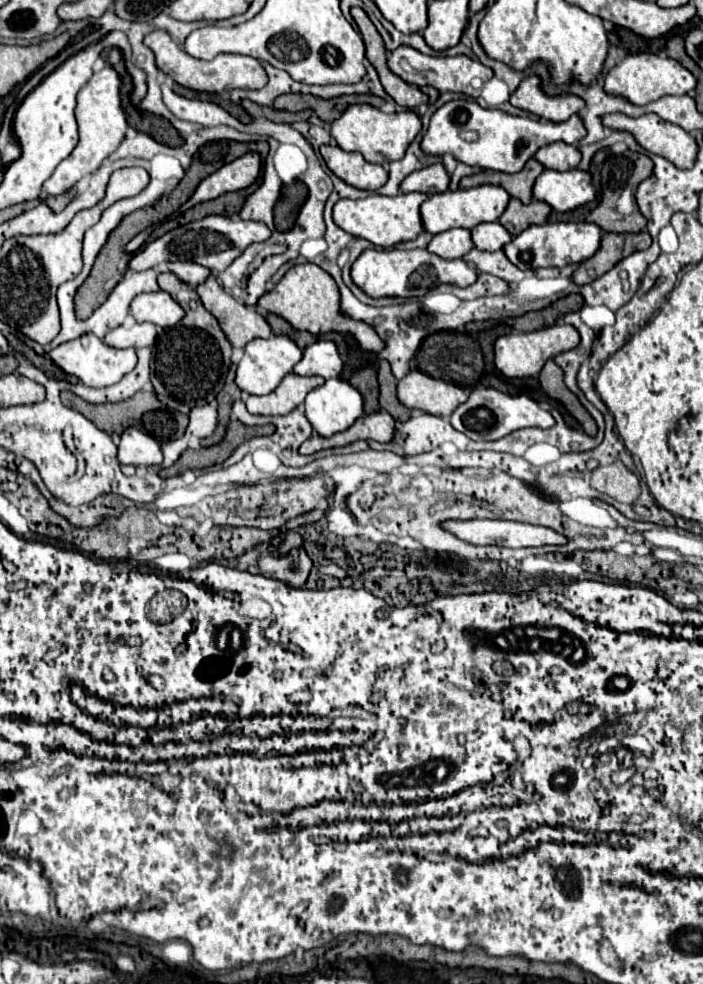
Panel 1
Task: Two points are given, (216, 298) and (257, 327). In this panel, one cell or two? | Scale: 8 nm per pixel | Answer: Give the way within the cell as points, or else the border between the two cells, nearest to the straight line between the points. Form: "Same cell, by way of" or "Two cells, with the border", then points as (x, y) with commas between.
Same cell, by way of (235, 317)

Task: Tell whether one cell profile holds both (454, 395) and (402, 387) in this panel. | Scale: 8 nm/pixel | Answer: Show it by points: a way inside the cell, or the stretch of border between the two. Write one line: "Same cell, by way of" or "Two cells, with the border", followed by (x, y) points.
Same cell, by way of (429, 390)

